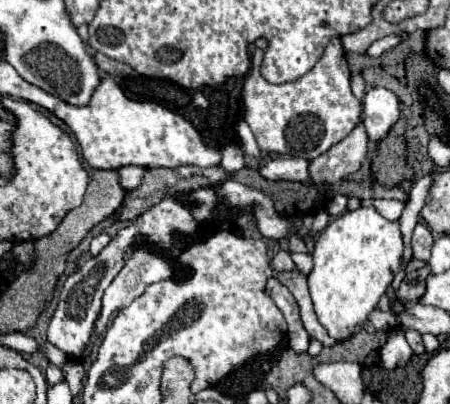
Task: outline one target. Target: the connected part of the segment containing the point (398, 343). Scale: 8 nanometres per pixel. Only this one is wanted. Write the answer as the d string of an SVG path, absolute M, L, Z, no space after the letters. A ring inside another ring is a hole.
M395 328L389 334L389 340L387 340L387 344L383 346L383 350L379 354L381 366L385 370L401 368L401 366L405 366L411 360L411 356L413 356L413 352L411 352L411 346L405 340L405 332L401 328Z

